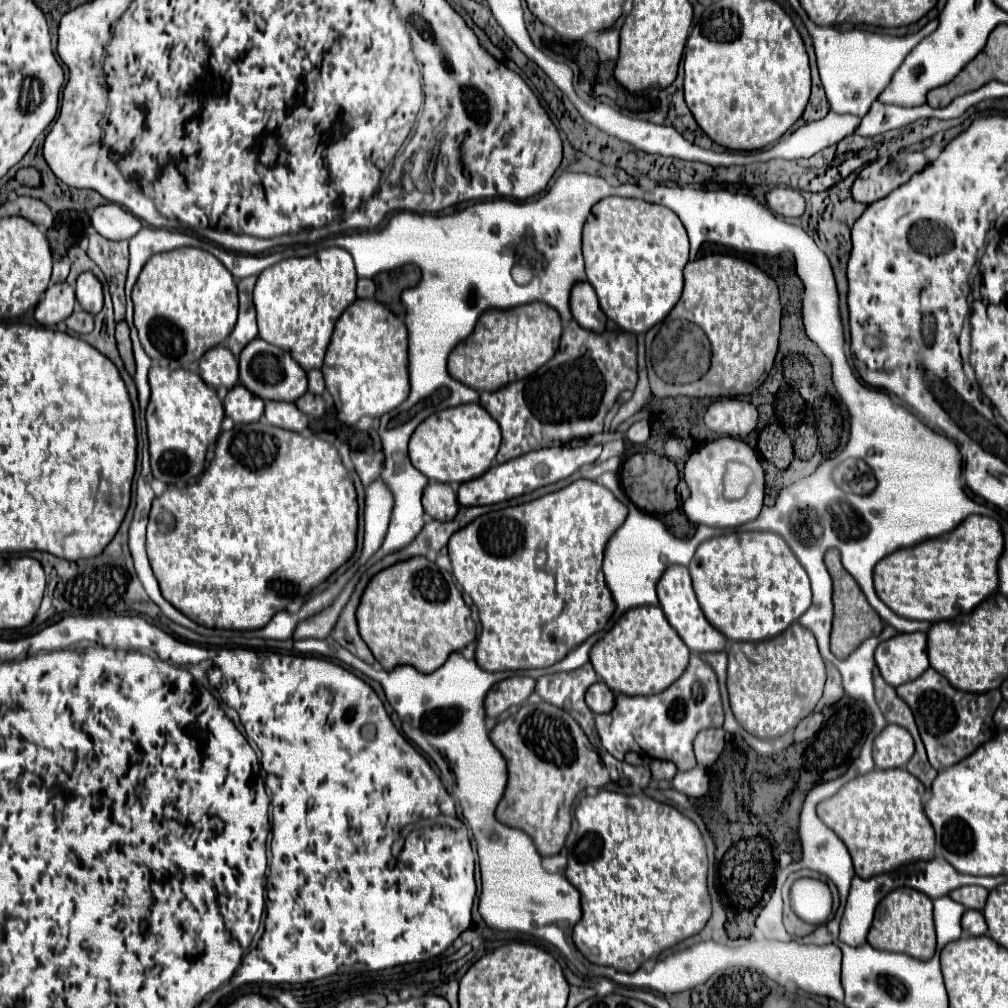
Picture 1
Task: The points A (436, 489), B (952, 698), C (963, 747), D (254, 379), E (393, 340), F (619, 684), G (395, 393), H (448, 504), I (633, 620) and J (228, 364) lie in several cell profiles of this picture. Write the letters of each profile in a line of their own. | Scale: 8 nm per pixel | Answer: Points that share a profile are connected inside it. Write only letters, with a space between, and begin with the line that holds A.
A H
B C
D
E G
F I
J

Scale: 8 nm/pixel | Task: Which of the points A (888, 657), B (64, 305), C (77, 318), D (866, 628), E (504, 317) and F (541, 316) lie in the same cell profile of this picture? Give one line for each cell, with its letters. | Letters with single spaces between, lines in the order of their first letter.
A
B
C
D
E F

